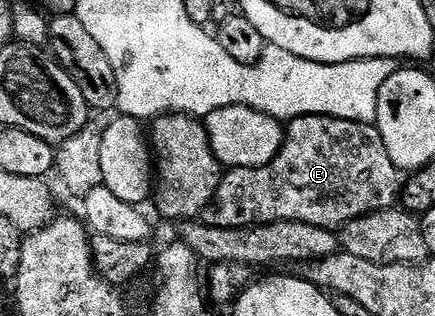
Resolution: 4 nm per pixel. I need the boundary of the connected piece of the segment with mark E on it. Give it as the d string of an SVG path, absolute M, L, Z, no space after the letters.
M307 114L304 118L293 118L286 123L283 147L271 163L265 164L264 167L228 169L217 188L214 200L204 208L201 220L213 228L245 228L246 226L260 226L261 224L273 224L274 222L300 222L301 224L313 224L317 228L338 231L349 220L357 220L361 216L372 214L378 210L392 209L400 201L400 198L401 171L393 164L393 160L389 160L389 151L385 149L385 140L381 136L378 126L370 122L330 118L327 114Z

